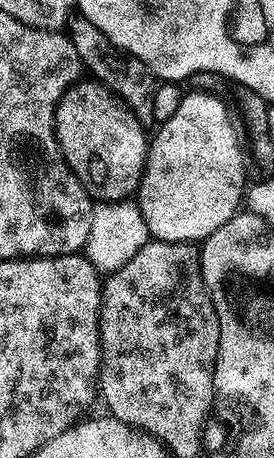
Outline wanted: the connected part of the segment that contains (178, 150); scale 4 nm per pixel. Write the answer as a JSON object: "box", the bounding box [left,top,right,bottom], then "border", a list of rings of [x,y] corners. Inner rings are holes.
{"box":[135,89,247,244],"border":[[[196,89],[196,90],[197,91],[191,92],[190,95],[189,95],[189,92],[185,93],[185,94],[182,94],[181,100],[179,101],[179,109],[175,109],[175,114],[173,114],[173,116],[171,116],[166,123],[160,124],[160,126],[158,126],[156,128],[157,132],[155,132],[154,135],[153,135],[153,132],[152,132],[151,138],[148,140],[149,151],[145,155],[145,168],[143,169],[143,177],[141,178],[141,183],[137,187],[135,202],[136,202],[137,206],[141,208],[141,216],[143,217],[143,221],[147,225],[147,229],[149,230],[149,234],[150,234],[150,236],[152,236],[152,238],[154,240],[162,239],[163,241],[167,241],[168,243],[191,243],[191,244],[196,244],[198,241],[203,241],[209,235],[215,233],[215,231],[217,229],[219,229],[220,226],[223,226],[223,225],[227,224],[227,221],[231,221],[233,215],[240,212],[242,210],[242,207],[243,207],[243,196],[244,196],[244,194],[245,194],[245,192],[247,190],[247,178],[245,179],[245,159],[246,159],[246,163],[247,163],[247,155],[246,155],[246,152],[243,150],[242,140],[241,140],[241,143],[240,143],[239,140],[237,140],[238,128],[235,126],[235,123],[234,123],[235,128],[233,128],[233,123],[232,123],[231,120],[229,120],[229,111],[228,111],[227,108],[225,108],[224,101],[221,100],[221,99],[224,99],[224,98],[218,97],[216,94],[210,93],[208,90],[205,90],[205,89]]]}

